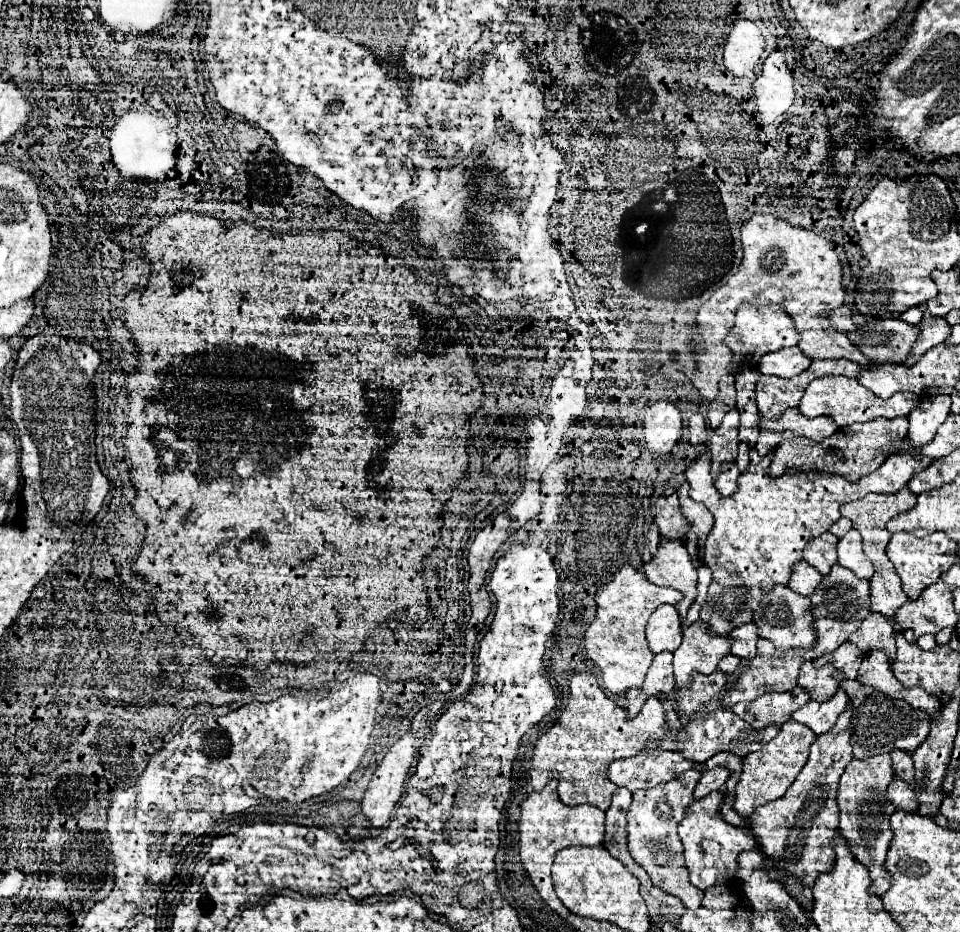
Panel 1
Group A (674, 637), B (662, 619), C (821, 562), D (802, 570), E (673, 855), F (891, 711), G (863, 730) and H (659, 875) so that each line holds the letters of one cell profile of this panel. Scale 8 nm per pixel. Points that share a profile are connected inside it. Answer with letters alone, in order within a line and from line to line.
A B
C
D
E H
F G

